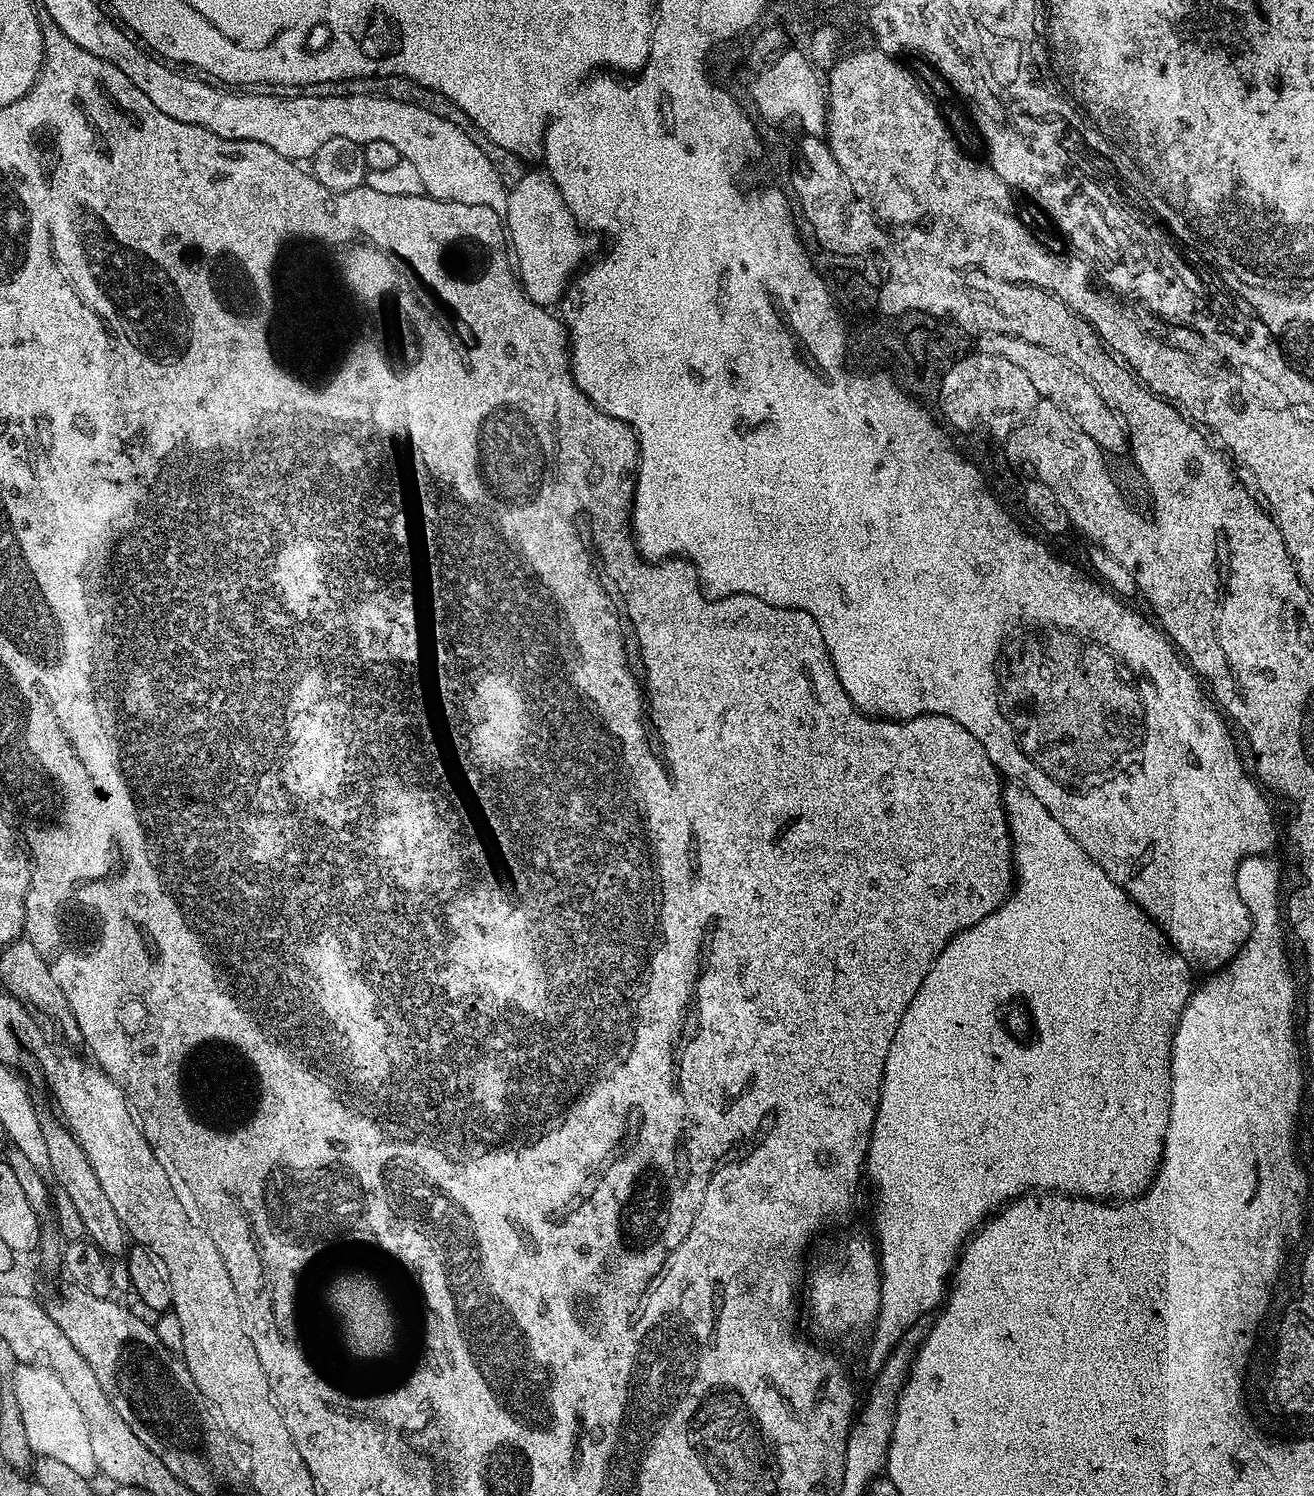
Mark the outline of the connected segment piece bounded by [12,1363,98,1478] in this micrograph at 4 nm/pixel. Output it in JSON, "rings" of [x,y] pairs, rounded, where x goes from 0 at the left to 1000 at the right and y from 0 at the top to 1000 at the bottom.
{"rings":[[[13,911],[9,918],[11,934],[17,943],[17,951],[20,953],[20,961],[27,973],[42,975],[50,980],[54,980],[59,985],[70,988],[75,982],[72,977],[72,971],[68,967],[68,959],[65,957],[65,951],[56,934],[47,926],[47,921],[39,914],[32,912]]]}

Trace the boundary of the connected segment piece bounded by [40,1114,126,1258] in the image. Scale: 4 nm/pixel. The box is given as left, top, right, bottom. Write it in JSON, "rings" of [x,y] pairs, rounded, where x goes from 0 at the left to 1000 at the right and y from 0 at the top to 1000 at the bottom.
{"rings":[[[35,745],[30,746],[32,760],[35,762],[36,773],[38,774],[39,791],[40,792],[43,791],[44,793],[43,794],[53,801],[61,815],[63,826],[69,830],[72,834],[83,841],[94,840],[96,837],[96,831],[94,832],[96,824],[90,811],[87,811],[87,806],[84,806],[84,803],[78,795],[78,790],[75,790],[68,775],[55,760],[55,756],[49,754],[42,745],[40,746],[35,746]]]}

